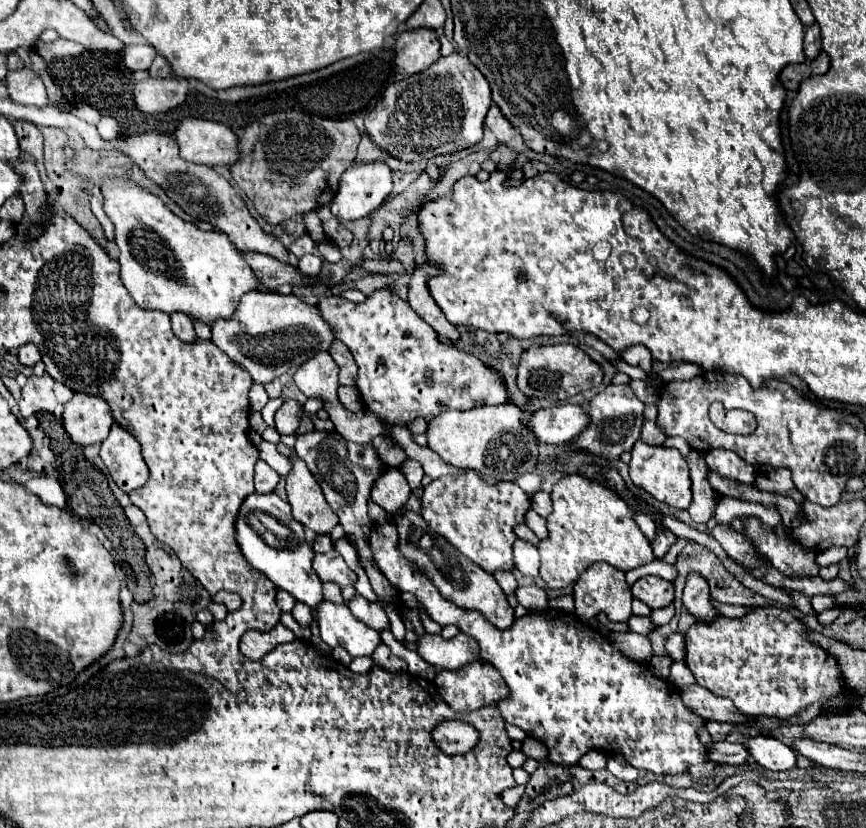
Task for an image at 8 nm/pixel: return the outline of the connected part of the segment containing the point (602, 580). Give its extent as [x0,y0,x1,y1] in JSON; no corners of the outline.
[574,563,632,621]

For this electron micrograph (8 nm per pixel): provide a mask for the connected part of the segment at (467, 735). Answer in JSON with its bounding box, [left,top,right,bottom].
[432,721,479,755]

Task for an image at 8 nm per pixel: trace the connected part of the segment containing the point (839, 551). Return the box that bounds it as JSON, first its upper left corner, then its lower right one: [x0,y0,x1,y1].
[818,547,848,567]

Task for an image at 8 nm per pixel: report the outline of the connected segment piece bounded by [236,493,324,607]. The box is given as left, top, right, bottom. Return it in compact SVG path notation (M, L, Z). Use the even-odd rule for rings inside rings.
M252 493L252 495L248 495L248 499L244 499L244 503L238 511L238 517L236 517L236 543L238 543L244 559L254 569L264 573L278 589L292 593L298 601L302 601L310 607L316 607L324 599L322 583L316 577L312 563L310 563L314 553L312 553L312 547L304 539L304 527L292 517L288 503L282 501L276 493L268 493L268 495ZM260 513L276 519L286 529L284 535L276 537L272 531L268 531L264 527L264 523L260 521Z

